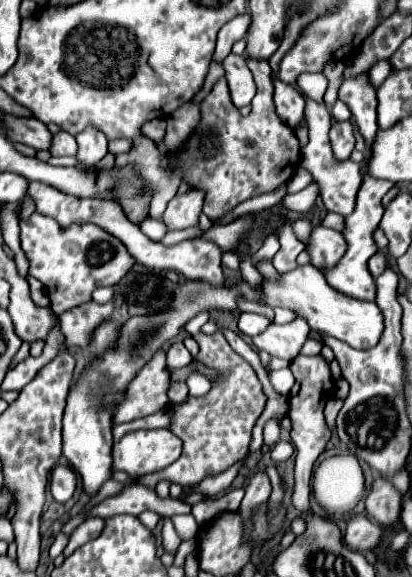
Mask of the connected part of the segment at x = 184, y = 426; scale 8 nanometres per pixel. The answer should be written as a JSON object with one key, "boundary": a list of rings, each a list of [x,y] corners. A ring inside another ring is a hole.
{"boundary":[[[198,332],[194,340],[200,346],[200,362],[216,370],[228,370],[228,378],[220,378],[220,382],[214,382],[212,390],[206,396],[188,398],[186,404],[174,408],[176,414],[172,418],[170,430],[184,442],[182,456],[168,468],[142,476],[140,484],[144,486],[156,486],[158,480],[170,480],[180,486],[194,486],[208,476],[216,476],[228,470],[234,462],[246,456],[252,440],[252,428],[264,410],[266,396],[256,372],[242,356],[238,356],[230,348],[222,332],[210,336]]]}

